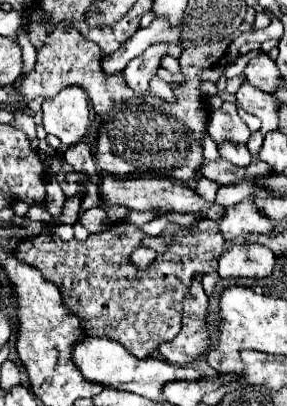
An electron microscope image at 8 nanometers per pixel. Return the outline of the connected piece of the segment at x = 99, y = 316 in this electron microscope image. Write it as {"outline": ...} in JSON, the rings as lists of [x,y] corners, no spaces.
{"outline":[[[200,221],[196,233],[188,233],[180,225],[170,223],[164,233],[174,233],[178,243],[158,253],[148,269],[136,269],[130,263],[130,255],[140,247],[144,235],[138,227],[126,223],[114,223],[110,231],[90,235],[86,243],[64,243],[52,233],[24,239],[16,257],[36,267],[44,279],[62,291],[66,307],[80,317],[88,337],[118,341],[134,357],[146,359],[160,343],[180,333],[182,299],[188,293],[192,277],[196,273],[216,271],[218,257],[228,243],[214,221]]]}

